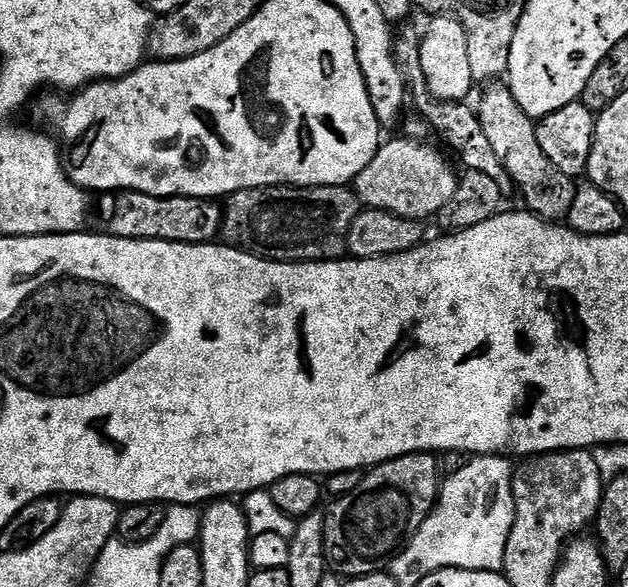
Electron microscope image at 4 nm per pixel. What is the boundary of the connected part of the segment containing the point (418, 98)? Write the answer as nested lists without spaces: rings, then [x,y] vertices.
[[[412,28],[404,29],[401,34],[399,32],[393,41],[395,62],[399,66],[399,72],[402,74],[404,82],[408,85],[411,101],[412,98],[414,100],[415,113],[425,120],[434,134],[437,133],[439,138],[458,154],[466,170],[481,172],[491,178],[498,185],[502,197],[510,200],[513,194],[516,194],[515,184],[500,160],[496,158],[496,154],[482,130],[477,111],[472,106],[470,108],[466,102],[438,100],[426,86],[427,82],[422,62],[420,62],[421,41],[419,32],[417,34]]]

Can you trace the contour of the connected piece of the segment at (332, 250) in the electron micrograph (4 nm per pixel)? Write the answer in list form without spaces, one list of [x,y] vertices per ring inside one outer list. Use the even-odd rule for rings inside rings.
[[[347,187],[339,188],[251,188],[235,192],[227,197],[223,205],[223,243],[233,248],[243,248],[265,260],[287,260],[303,262],[305,260],[330,260],[345,255],[348,248],[348,231],[356,220],[358,201]]]

